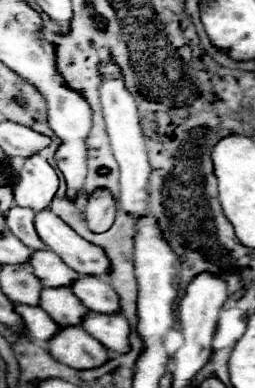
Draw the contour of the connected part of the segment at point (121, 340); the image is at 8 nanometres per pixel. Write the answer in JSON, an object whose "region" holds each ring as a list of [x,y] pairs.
{"region":[[[88,311],[88,317],[82,321],[82,329],[98,339],[106,349],[114,351],[116,355],[128,353],[130,347],[130,325],[124,315],[100,315]]]}

